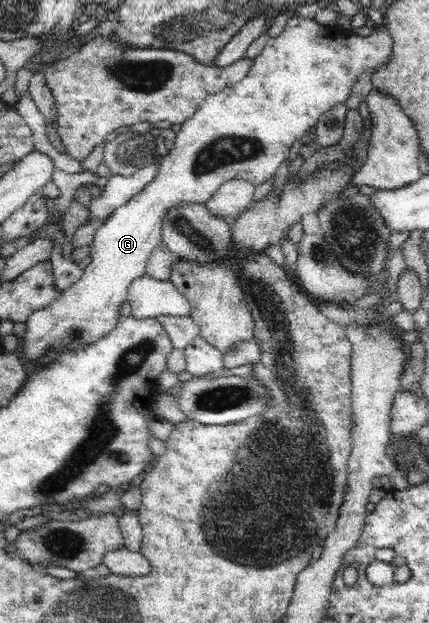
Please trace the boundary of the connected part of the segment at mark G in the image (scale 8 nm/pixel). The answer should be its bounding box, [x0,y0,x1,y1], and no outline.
[22,17,392,360]

